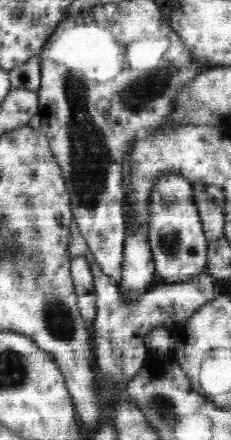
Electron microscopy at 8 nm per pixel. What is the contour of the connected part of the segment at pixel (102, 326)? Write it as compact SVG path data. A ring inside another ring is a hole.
M72 223L68 233L70 257L83 257L90 262L94 291L97 299L97 315L92 325L92 347L96 349L96 367L100 367L100 391L108 400L119 400L124 396L124 384L132 380L144 365L142 339L152 329L162 327L172 332L180 329L205 303L214 299L215 278L207 273L193 275L187 282L161 283L147 291L138 302L124 301L119 282L113 282L96 263L87 241L80 235L77 225Z

